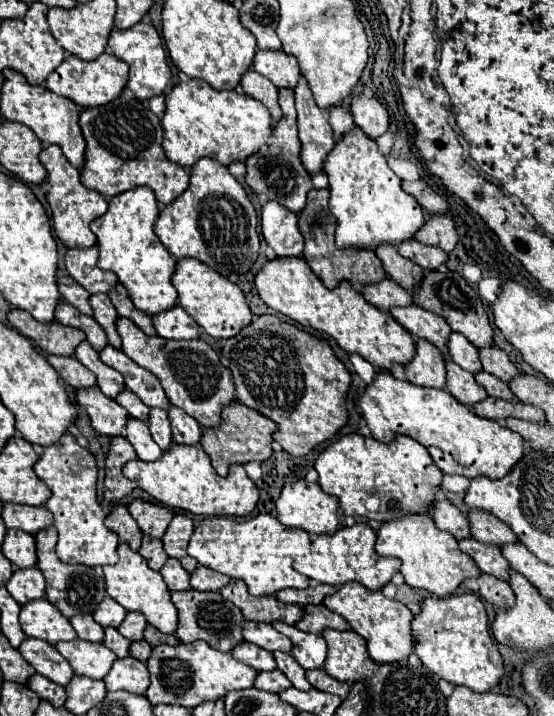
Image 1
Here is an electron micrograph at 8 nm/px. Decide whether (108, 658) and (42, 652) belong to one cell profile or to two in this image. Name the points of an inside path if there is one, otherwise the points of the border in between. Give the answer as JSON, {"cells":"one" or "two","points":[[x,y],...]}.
{"cells":"two","points":[[56,646],[60,655],[72,667],[75,675]]}

